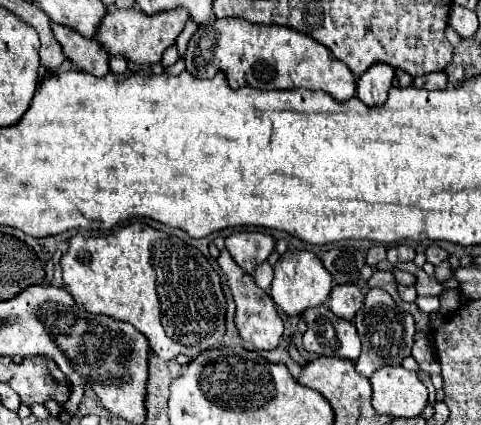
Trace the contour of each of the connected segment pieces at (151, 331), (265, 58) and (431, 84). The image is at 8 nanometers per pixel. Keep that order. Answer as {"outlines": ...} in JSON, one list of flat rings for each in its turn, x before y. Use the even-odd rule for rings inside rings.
{"outlines":[[[132,222,108,236,76,234,70,238,70,248,62,256,60,266,64,274,64,288,80,306,84,306,90,314,104,314,114,320,130,322,140,334,146,336,150,350,160,358,176,358,178,354,196,358,200,352,216,348,222,342,226,330,226,300,220,288,220,276,196,248,184,246,184,242,174,236,142,222]],[[220,18,212,22,212,28,208,20,190,38,184,62,192,76,214,78,216,74,224,74,232,88,250,86,256,90,322,90,340,102,346,102,356,94,354,74,348,70,348,66,344,66,344,62,336,60,326,46,308,38,306,34,300,34,298,30,252,24,244,18]],[[434,72,428,76,420,76,414,78,412,82,416,88,426,88,426,90,444,90,448,86,448,78,444,72]]]}

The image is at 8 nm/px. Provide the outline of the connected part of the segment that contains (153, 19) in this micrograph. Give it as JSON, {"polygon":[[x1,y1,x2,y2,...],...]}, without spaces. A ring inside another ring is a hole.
{"polygon":[[112,8,108,10,108,14,104,16,104,22,100,24,96,40,106,48,108,54,120,54,126,60,132,60,136,64,156,64,160,62,162,52,174,44,184,24,188,22,188,18,190,14,184,8,158,12,154,16,148,16,138,8,130,8,130,10]]}

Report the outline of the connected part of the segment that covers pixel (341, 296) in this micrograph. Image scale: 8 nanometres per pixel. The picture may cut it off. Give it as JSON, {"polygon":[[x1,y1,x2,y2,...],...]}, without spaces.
{"polygon":[[340,284,332,288,328,308,334,312,334,316,352,320,356,312,362,308,362,302,364,302,364,296,354,284]]}

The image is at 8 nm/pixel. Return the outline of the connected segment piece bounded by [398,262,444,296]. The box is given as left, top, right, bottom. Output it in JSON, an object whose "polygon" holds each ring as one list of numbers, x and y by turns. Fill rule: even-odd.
{"polygon":[[402,262,398,264,400,270,408,270,416,276,416,292,418,296,440,296,444,292,444,286,434,278,434,276,426,276,426,272,422,268,418,268,414,262]]}

